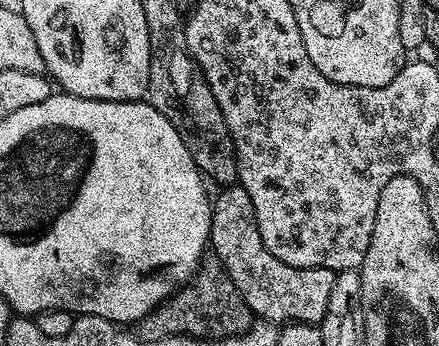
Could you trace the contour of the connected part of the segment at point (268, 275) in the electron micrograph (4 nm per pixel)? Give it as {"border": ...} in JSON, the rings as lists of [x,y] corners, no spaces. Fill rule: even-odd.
{"border":[[[225,185],[221,192],[212,200],[213,212],[211,213],[211,233],[209,241],[212,254],[219,257],[223,269],[235,281],[235,289],[243,293],[243,301],[253,310],[258,320],[268,321],[273,325],[287,323],[320,324],[321,318],[327,313],[327,301],[331,301],[331,289],[335,285],[337,272],[322,267],[292,267],[279,257],[275,257],[263,245],[263,237],[259,237],[259,225],[255,221],[255,209],[251,205],[251,197],[247,197],[247,189],[240,185]]]}

